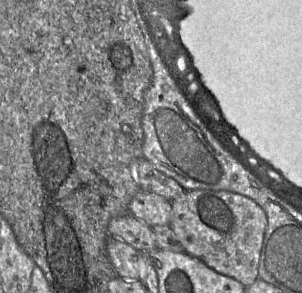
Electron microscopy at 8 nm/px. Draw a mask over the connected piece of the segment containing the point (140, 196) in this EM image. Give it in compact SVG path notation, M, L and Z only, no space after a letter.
M140 189L131 200L128 212L150 227L169 225L172 218L172 204L171 200Z

